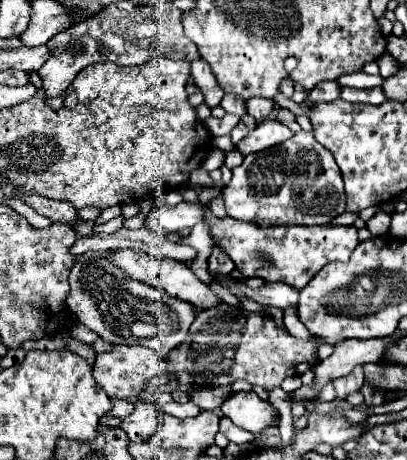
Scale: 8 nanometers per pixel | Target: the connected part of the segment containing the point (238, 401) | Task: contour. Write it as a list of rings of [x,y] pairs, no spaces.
[[[254,391],[232,393],[220,405],[220,411],[224,417],[232,419],[234,425],[250,433],[260,433],[264,427],[278,423],[280,417],[278,411],[268,401],[262,401]]]

